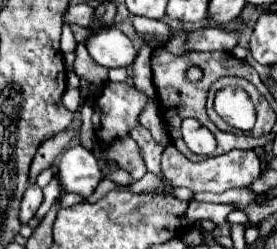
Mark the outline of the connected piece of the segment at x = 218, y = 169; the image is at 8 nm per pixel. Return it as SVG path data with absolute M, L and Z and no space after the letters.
M169 145L163 151L163 161L161 161L161 169L165 173L165 177L175 185L175 187L187 187L193 193L199 191L211 191L211 193L223 193L227 189L233 187L247 187L251 185L259 175L261 175L261 161L257 157L255 151L241 151L241 149L233 149L225 155L219 157L211 157L199 163L189 161L183 153L179 153L173 145Z

